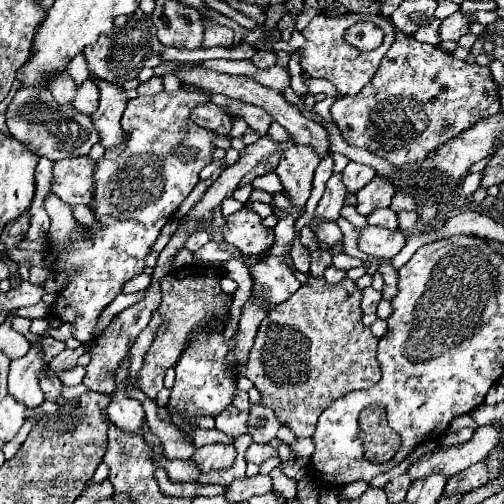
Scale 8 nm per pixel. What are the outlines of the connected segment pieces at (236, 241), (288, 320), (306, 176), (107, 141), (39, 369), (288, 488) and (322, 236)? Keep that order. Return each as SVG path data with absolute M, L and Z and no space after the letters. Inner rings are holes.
M238 210L230 214L228 224L224 226L224 240L236 246L244 256L262 254L274 242L274 234L268 232L260 222L262 218L254 210Z
M310 278L308 284L300 286L292 298L270 310L260 324L260 332L256 334L248 356L246 376L262 392L260 402L270 406L298 438L312 436L320 414L348 390L364 390L380 380L380 366L376 360L378 338L360 322L360 296L360 290L356 290L354 282L348 278L336 286L328 286L320 278Z
M296 144L288 152L284 152L276 168L276 174L286 194L290 196L292 204L304 208L312 190L312 176L318 162L320 162L320 156L316 156L316 152L312 152L312 148L308 146Z
M100 80L96 82L100 86L100 108L92 114L92 124L98 130L100 144L104 148L108 150L118 148L120 144L124 144L124 132L120 126L120 118L122 118L128 98L124 90L116 84L100 82Z
M32 346L26 356L12 360L8 370L8 392L24 402L28 408L36 408L44 402L44 392L40 388L40 376L46 368L42 360L42 348Z
M275 468L270 472L270 476L273 482L274 491L277 492L282 498L292 498L292 483L296 484L297 493L297 481L288 478L279 468Z
M312 220L308 224L308 228L316 234L316 238L320 240L320 246L324 246L324 248L334 246L336 242L342 242L342 232L336 226L336 222L324 222L324 224L316 224L314 226L314 220Z

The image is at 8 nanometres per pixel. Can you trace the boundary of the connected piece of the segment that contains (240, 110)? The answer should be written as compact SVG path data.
M212 94L212 102L218 106L228 106L232 114L242 116L250 124L250 130L254 130L256 134L266 134L270 128L270 122L274 120L266 110L252 104L244 104L240 100L232 100L224 94Z

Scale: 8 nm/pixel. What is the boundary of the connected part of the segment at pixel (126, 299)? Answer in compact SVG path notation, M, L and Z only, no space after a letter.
M136 292L136 294L128 294L128 296L124 296L124 294L118 294L104 310L102 310L102 314L100 314L100 318L98 318L98 324L96 324L96 330L104 330L108 324L110 324L110 320L118 314L118 312L122 312L124 308L128 308L128 304L132 306L132 304L136 304L136 300L140 298L140 292Z

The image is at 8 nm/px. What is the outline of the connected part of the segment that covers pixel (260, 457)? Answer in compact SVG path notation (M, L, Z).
M250 444L250 448L246 450L246 460L248 462L254 462L254 464L262 464L266 462L268 458L272 456L278 456L278 450L272 448L270 444Z

